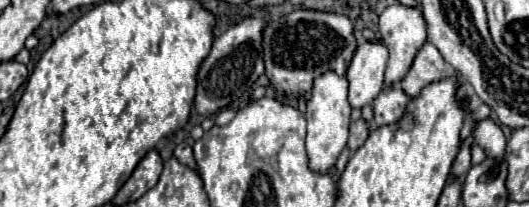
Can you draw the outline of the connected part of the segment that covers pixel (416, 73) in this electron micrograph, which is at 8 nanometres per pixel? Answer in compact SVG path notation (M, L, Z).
M427 41L417 51L407 75L401 79L401 87L409 97L413 97L421 93L421 87L433 83L433 79L441 79L441 75L447 75L447 73L449 73L449 67L443 55L437 51L433 43Z

